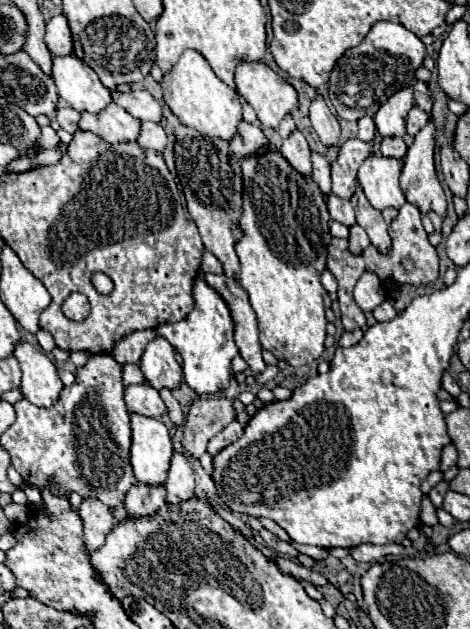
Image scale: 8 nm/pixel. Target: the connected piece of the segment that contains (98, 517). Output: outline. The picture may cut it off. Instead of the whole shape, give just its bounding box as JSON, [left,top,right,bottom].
[78,499,114,553]

